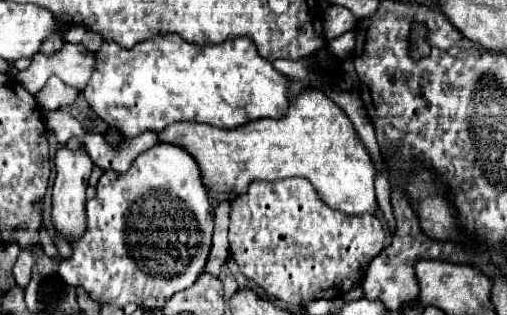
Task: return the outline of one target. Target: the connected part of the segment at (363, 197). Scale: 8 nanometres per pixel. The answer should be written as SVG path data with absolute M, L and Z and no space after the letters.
M306 89L298 99L294 99L288 107L288 113L282 119L258 119L238 129L216 129L204 123L172 123L164 131L160 131L160 141L168 141L174 145L184 147L192 153L196 163L202 171L202 181L208 189L214 191L234 191L246 193L252 181L278 181L286 177L304 177L308 179L320 197L332 207L340 209L348 215L374 215L378 211L378 201L374 193L374 179L376 167L370 159L370 153L362 139L358 137L356 129L348 115L322 91Z

